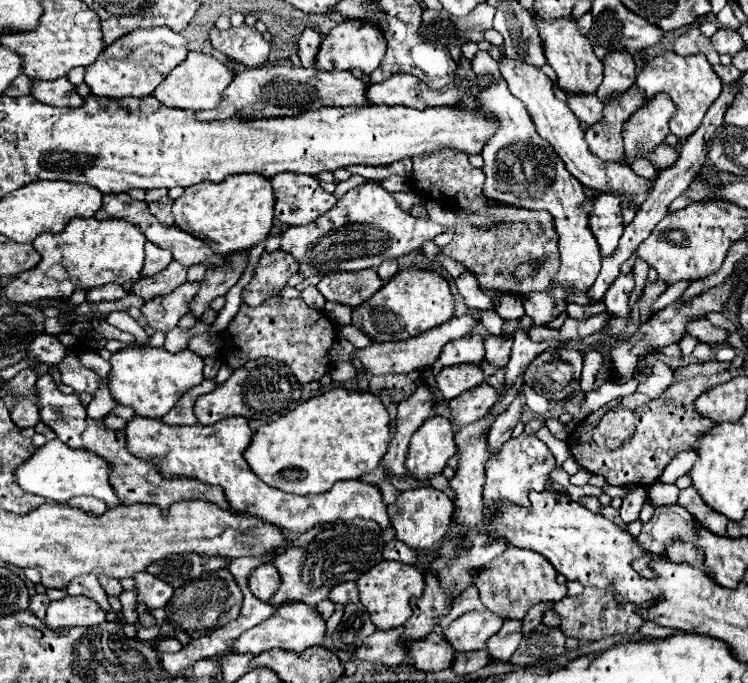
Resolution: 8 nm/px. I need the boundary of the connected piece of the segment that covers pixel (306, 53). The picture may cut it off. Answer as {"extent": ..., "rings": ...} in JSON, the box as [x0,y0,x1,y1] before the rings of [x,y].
{"extent":[298,27,322,67],"rings":[[[310,27],[304,29],[298,41],[298,57],[304,67],[314,67],[316,53],[320,51],[320,41],[322,41],[322,35],[316,29],[310,29]]]}

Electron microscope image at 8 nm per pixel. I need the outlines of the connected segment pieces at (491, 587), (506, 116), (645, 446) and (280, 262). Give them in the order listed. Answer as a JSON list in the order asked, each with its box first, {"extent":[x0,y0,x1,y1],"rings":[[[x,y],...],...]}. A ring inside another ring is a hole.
[{"extent":[474,547,566,619],"rings":[[[508,547],[500,557],[484,565],[484,569],[474,577],[474,585],[478,587],[480,601],[486,609],[504,619],[522,619],[536,603],[560,601],[560,597],[566,597],[566,585],[558,585],[556,577],[556,569],[552,569],[552,565],[548,565],[548,561],[538,553]]]},{"extent":[472,51,602,327],"rings":[[[478,51],[472,59],[472,69],[478,77],[496,77],[496,85],[488,85],[488,89],[484,89],[484,93],[480,93],[478,97],[480,105],[484,105],[484,109],[488,109],[488,113],[492,113],[498,123],[496,133],[492,133],[488,145],[484,145],[482,149],[482,171],[486,175],[484,197],[500,205],[538,211],[544,209],[554,217],[562,265],[552,279],[552,287],[548,291],[528,293],[522,297],[526,315],[534,321],[536,327],[544,327],[558,315],[566,313],[566,299],[576,293],[586,293],[600,273],[602,255],[588,227],[588,217],[582,211],[582,201],[586,197],[580,181],[576,181],[576,177],[572,177],[568,169],[564,169],[564,163],[560,161],[552,145],[548,145],[548,141],[544,141],[536,133],[528,109],[504,85],[504,77],[500,77],[498,71],[498,61],[488,51]]]},{"extent":[568,371,732,487],"rings":[[[722,371],[712,377],[698,375],[694,379],[680,381],[672,385],[664,397],[658,397],[658,399],[650,399],[638,391],[619,397],[620,407],[607,412],[614,415],[612,417],[614,427],[610,431],[606,429],[606,435],[598,429],[600,417],[604,417],[602,409],[598,409],[588,419],[576,425],[576,429],[568,437],[568,447],[580,467],[584,467],[590,473],[602,475],[610,485],[616,485],[616,487],[652,485],[662,475],[664,467],[676,453],[692,449],[694,443],[714,425],[712,419],[696,413],[694,409],[696,397],[730,379],[732,375],[728,371]],[[596,421],[598,421],[597,425]],[[596,430],[599,433],[596,433]],[[600,434],[604,436],[605,445],[604,441],[600,441]]]},{"extent":[242,251,298,305],"rings":[[[264,251],[260,255],[258,265],[254,267],[254,275],[252,281],[242,289],[242,303],[246,305],[260,305],[264,303],[264,299],[278,295],[288,279],[292,275],[296,275],[298,271],[298,261],[284,251]]]}]

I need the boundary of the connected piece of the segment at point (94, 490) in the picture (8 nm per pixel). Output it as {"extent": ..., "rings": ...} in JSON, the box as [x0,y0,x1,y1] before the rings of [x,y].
{"extent":[14,439,118,505],"rings":[[[58,439],[48,441],[42,447],[38,447],[34,451],[34,455],[30,459],[26,459],[14,471],[14,475],[16,475],[16,483],[26,493],[40,495],[48,501],[66,503],[72,497],[88,495],[88,497],[102,499],[106,505],[118,505],[118,497],[114,495],[114,489],[108,483],[108,477],[110,477],[108,463],[102,457],[98,457],[96,453],[88,453],[84,449],[72,449]]]}

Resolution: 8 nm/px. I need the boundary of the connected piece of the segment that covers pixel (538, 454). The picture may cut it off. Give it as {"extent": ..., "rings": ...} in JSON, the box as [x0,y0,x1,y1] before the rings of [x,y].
{"extent":[484,433,556,519],"rings":[[[522,433],[516,439],[510,439],[502,451],[486,461],[486,485],[484,485],[484,515],[490,519],[496,513],[496,507],[500,501],[508,499],[516,505],[528,507],[528,493],[530,491],[542,491],[552,469],[556,467],[554,455],[550,449],[536,437]]]}

